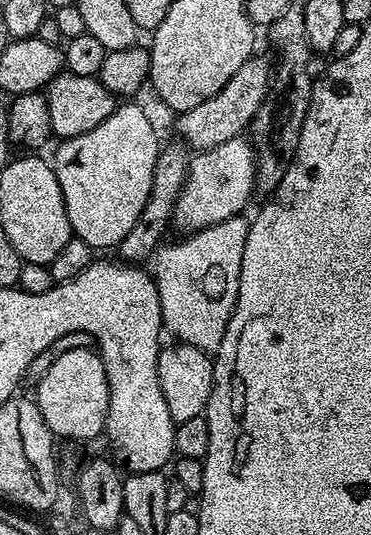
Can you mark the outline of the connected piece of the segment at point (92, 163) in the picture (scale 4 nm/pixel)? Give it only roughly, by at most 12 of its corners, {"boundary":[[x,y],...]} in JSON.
{"boundary":[[133,102],[51,159],[74,236],[116,248],[159,154]]}

